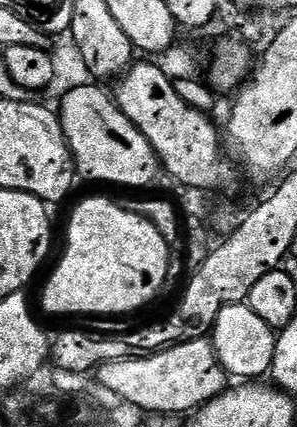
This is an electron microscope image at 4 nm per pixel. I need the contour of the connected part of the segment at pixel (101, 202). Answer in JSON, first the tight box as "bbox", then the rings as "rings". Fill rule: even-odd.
{"bbox":[43,199,171,315],"rings":[[[87,199],[71,215],[71,224],[69,224],[67,227],[67,248],[65,248],[63,251],[63,260],[61,260],[60,263],[56,265],[55,272],[52,273],[51,280],[48,281],[47,288],[45,288],[43,291],[43,307],[51,315],[127,315],[130,313],[130,311],[139,311],[143,306],[146,305],[146,303],[151,303],[155,298],[158,297],[159,290],[164,290],[167,281],[167,266],[169,265],[170,260],[171,252],[167,250],[167,246],[161,237],[161,233],[157,233],[157,229],[151,224],[150,221],[148,221],[148,219],[142,219],[142,217],[140,217],[137,213],[129,213],[126,211],[126,209],[119,206],[118,202],[112,200],[110,203],[110,201],[107,199]]]}

